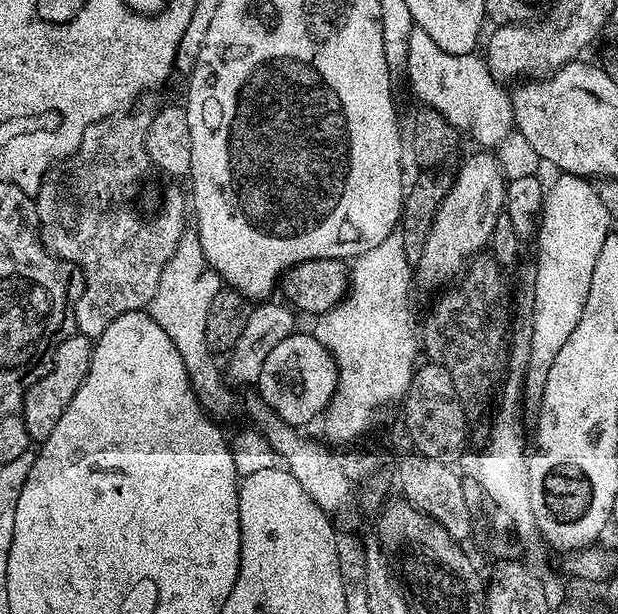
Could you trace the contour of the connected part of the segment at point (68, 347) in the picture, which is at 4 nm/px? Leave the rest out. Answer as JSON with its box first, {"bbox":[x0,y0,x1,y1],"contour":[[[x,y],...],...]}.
{"bbox":[23,332,92,444],"contour":[[[78,332],[71,334],[69,340],[65,340],[55,349],[55,359],[49,372],[41,376],[41,380],[37,380],[33,388],[27,390],[27,395],[23,398],[23,419],[32,443],[42,444],[53,432],[53,428],[57,428],[57,420],[65,416],[65,408],[69,408],[73,396],[77,396],[77,388],[81,388],[89,372],[92,349],[92,339]]]}

